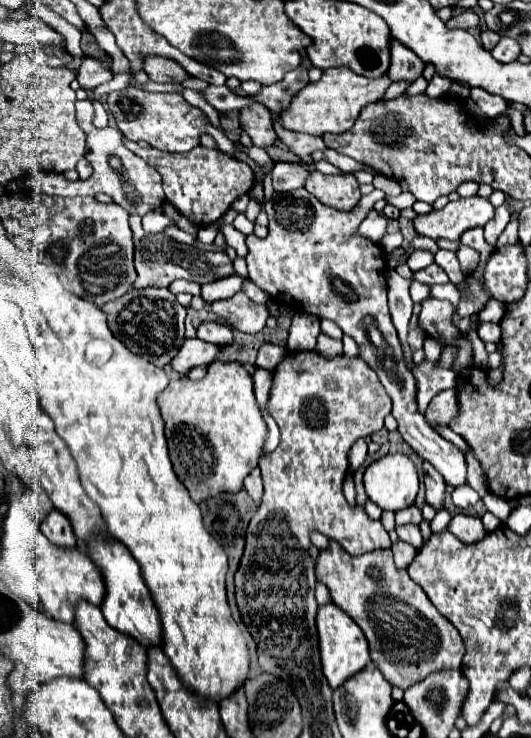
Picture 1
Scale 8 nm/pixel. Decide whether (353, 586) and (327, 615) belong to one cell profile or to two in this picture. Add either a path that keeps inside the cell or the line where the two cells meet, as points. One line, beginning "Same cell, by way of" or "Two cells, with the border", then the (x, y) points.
Two cells, with the border (331, 601), (340, 610), (348, 614), (358, 624), (364, 636), (366, 636), (372, 664)

